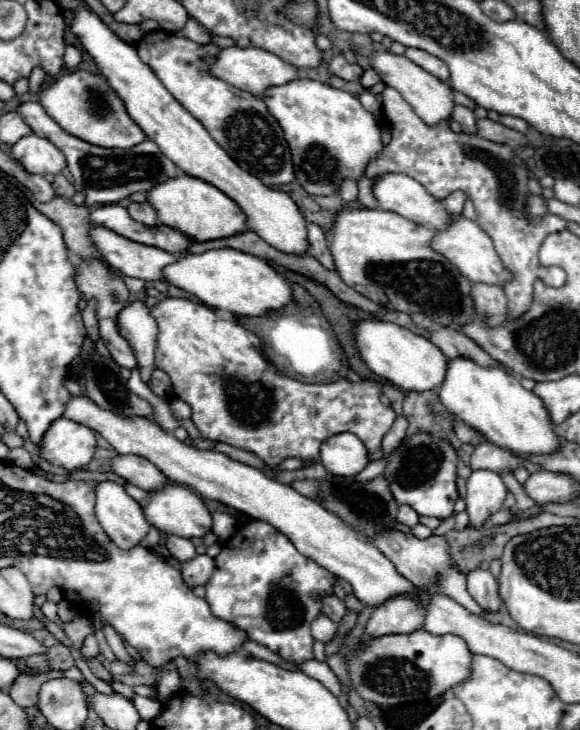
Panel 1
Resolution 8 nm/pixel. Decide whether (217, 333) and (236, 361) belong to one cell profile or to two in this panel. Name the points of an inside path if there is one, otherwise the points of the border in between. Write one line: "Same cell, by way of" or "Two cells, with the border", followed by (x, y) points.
Same cell, by way of (225, 348)

